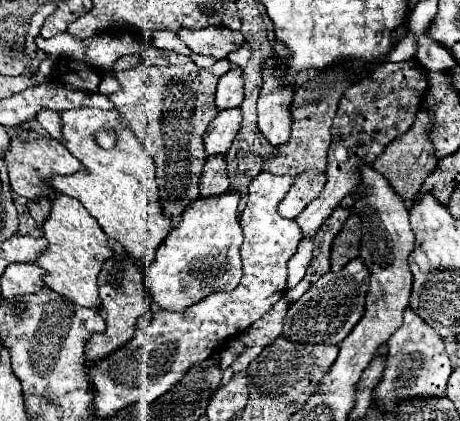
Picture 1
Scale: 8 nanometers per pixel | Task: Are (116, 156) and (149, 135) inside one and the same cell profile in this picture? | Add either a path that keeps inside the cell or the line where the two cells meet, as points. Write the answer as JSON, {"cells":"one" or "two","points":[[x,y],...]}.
{"cells":"two","points":[[114,108],[122,113],[126,124],[145,146],[147,153],[154,161],[160,204],[168,218]]}

